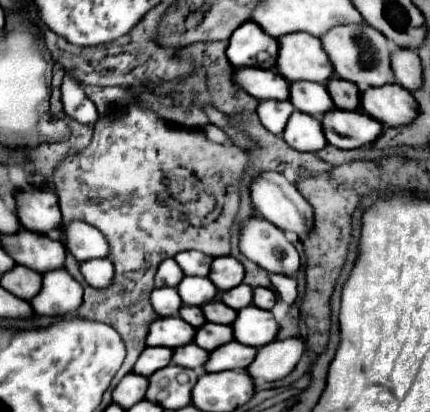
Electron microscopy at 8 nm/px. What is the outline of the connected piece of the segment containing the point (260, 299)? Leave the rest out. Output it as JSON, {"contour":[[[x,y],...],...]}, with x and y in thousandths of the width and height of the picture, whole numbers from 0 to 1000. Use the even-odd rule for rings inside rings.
{"contour":[[[591,699],[591,743],[614,748],[614,752],[633,752],[633,743],[642,738],[642,714],[628,699]]]}

